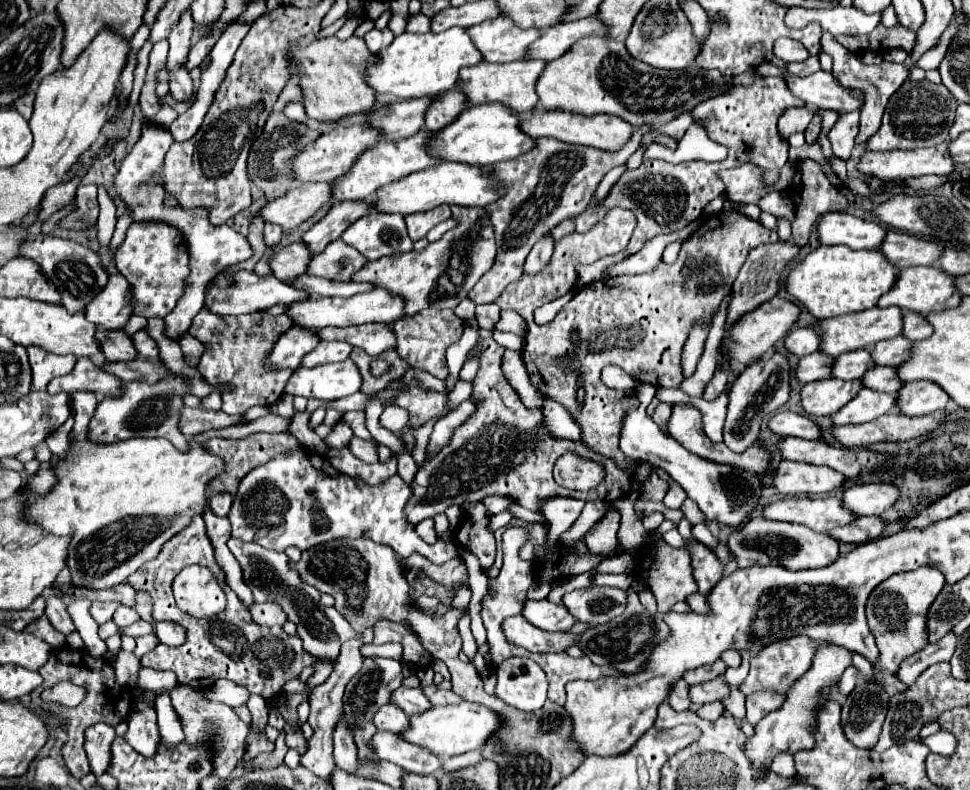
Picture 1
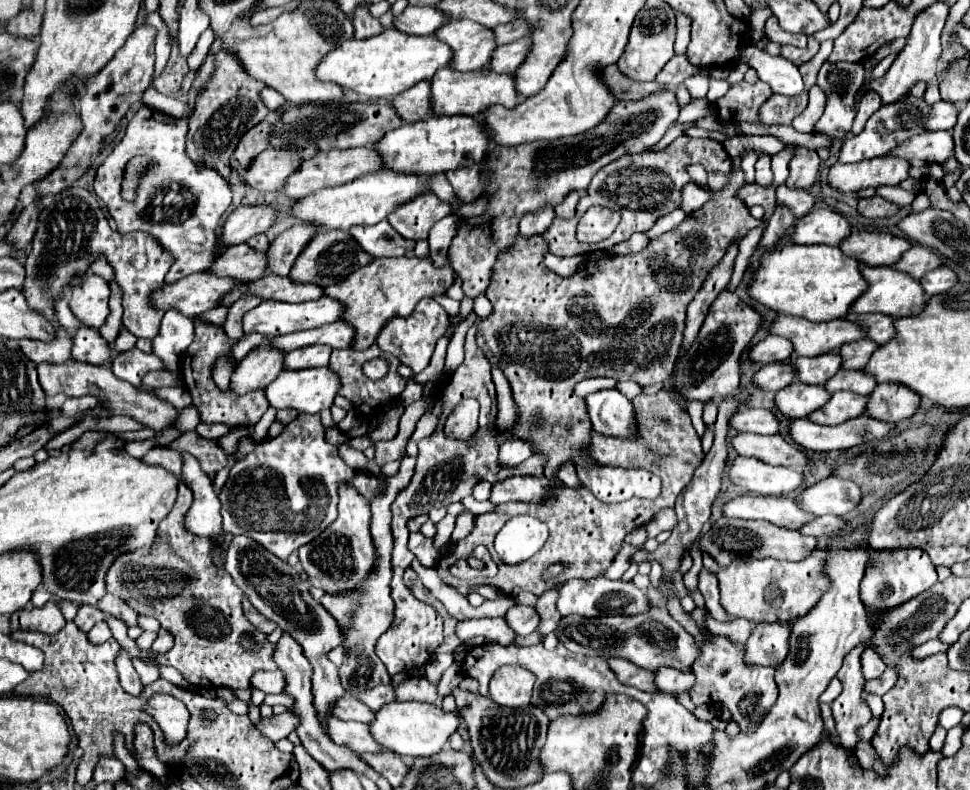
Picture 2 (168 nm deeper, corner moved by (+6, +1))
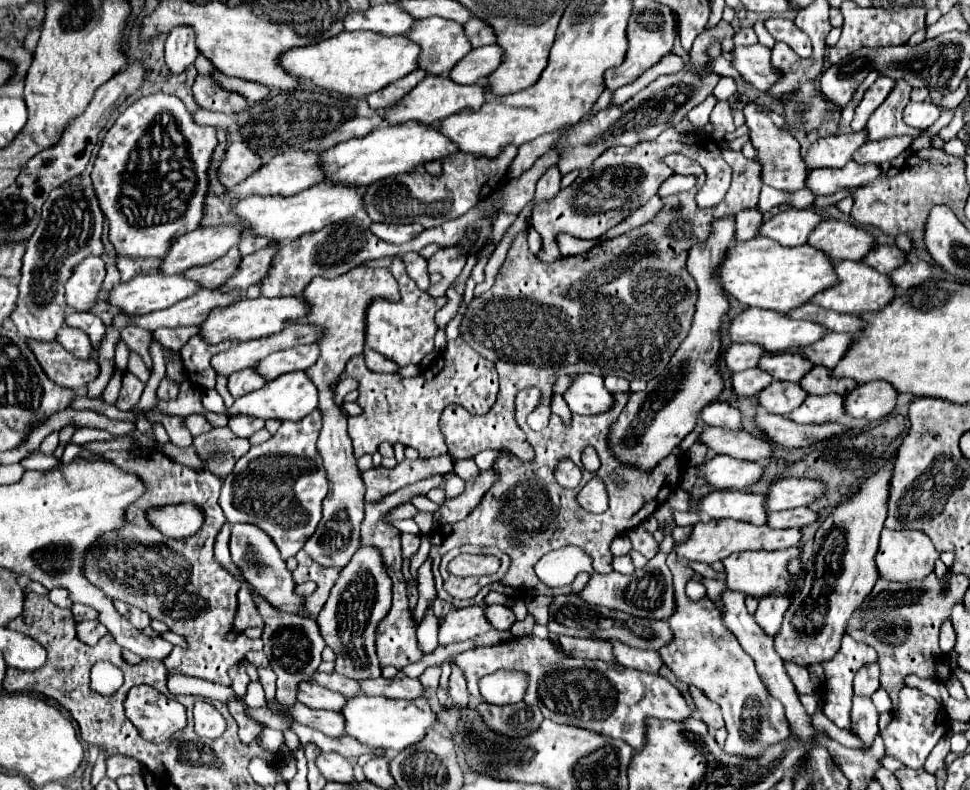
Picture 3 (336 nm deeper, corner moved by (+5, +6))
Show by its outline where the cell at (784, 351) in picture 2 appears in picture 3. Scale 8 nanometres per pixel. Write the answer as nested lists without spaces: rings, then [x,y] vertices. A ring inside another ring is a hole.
[[[733,343],[725,351],[725,363],[731,371],[745,371],[749,367],[757,367],[759,359],[765,355],[761,345],[755,343]]]

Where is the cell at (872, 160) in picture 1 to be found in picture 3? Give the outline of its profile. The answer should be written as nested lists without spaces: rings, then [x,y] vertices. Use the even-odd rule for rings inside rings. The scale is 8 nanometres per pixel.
[[[849,161],[845,167],[821,167],[813,169],[807,177],[805,185],[813,191],[813,195],[833,195],[841,189],[857,189],[867,183],[871,183],[875,177],[881,175],[881,165],[865,163],[859,165],[855,161]]]

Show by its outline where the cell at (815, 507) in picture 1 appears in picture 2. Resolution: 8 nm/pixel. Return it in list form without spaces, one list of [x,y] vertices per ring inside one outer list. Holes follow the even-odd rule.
[[[738,496],[722,506],[726,518],[766,520],[786,530],[798,530],[814,518],[814,514],[802,512],[798,502],[788,496]]]

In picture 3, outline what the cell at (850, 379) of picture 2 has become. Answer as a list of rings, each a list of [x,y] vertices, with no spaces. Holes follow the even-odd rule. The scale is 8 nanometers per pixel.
[[[823,365],[811,369],[811,373],[807,373],[807,377],[803,377],[803,381],[799,381],[799,383],[811,395],[827,395],[827,393],[847,395],[857,385],[857,381],[833,377],[833,371],[827,369],[827,367],[823,367]]]

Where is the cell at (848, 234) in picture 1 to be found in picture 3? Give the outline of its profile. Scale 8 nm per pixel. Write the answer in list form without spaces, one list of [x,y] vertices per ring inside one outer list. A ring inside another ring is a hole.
[[[789,209],[773,215],[759,227],[759,235],[779,241],[781,245],[805,245],[813,229],[823,221],[813,209]]]

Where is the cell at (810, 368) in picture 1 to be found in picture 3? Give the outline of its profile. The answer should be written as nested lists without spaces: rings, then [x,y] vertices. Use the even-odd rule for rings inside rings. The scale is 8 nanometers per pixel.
[[[753,367],[733,375],[733,389],[739,397],[753,397],[753,395],[759,395],[771,381],[773,377],[767,371]]]

